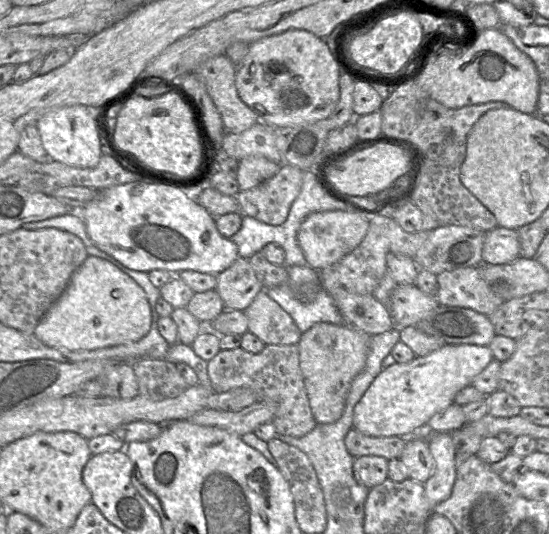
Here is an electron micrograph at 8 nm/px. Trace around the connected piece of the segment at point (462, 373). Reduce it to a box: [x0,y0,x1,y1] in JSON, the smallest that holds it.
[353,344,494,437]

